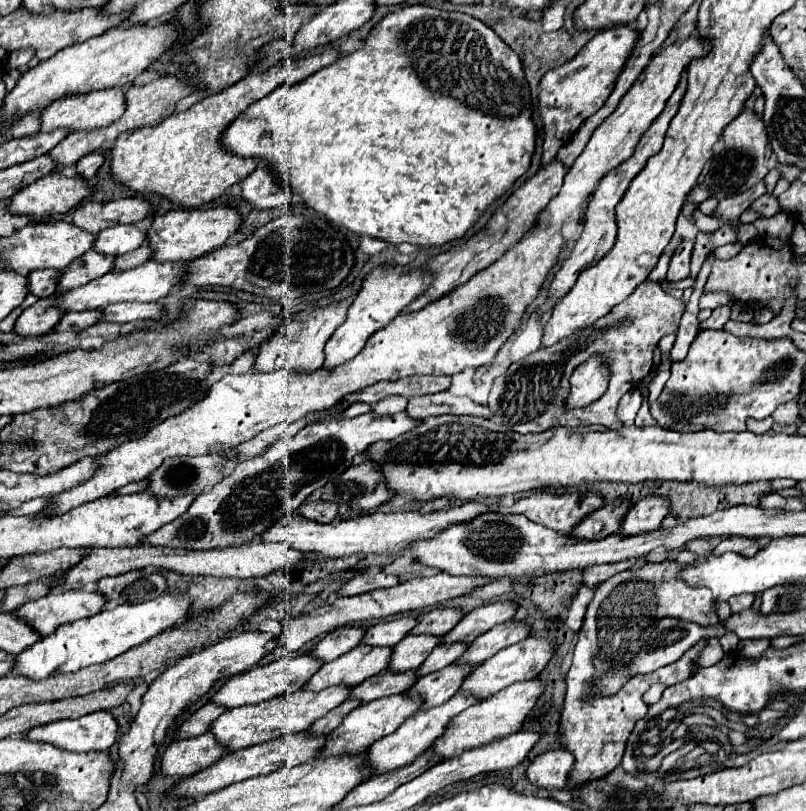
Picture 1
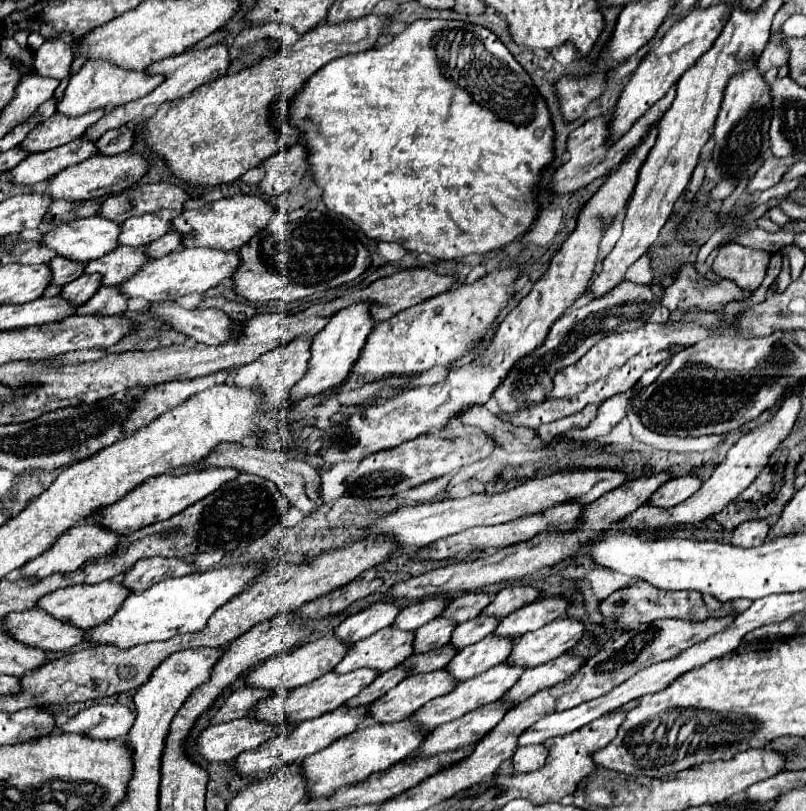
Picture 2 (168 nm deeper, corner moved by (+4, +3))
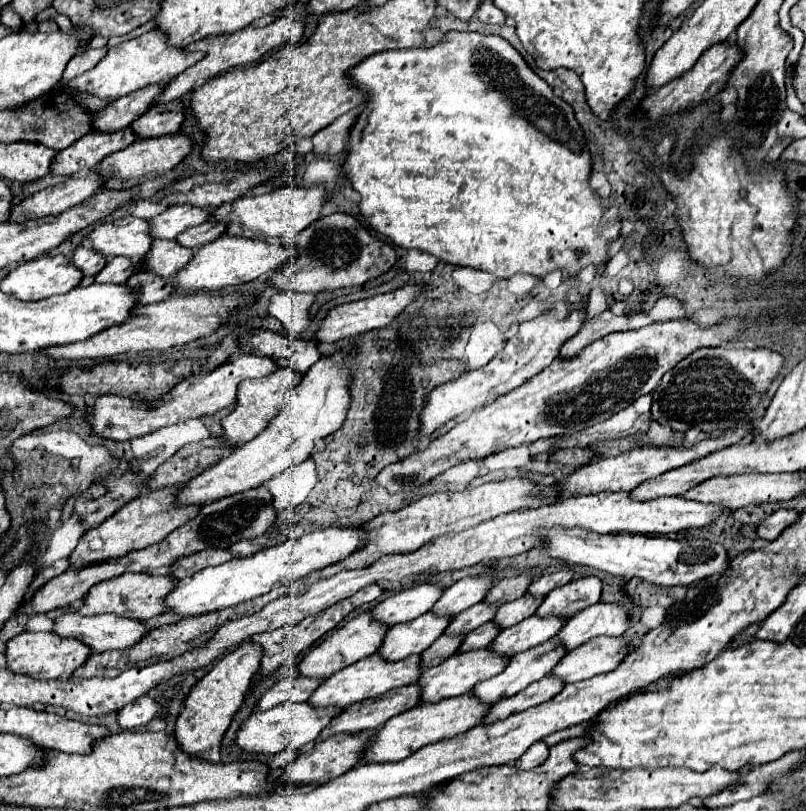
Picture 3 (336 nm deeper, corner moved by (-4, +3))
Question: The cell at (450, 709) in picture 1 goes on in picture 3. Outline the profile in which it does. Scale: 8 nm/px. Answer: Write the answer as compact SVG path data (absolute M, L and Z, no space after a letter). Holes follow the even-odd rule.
M549 639L529 651L513 655L503 673L477 683L473 693L483 703L497 703L505 697L513 697L531 683L551 675L553 667L563 659L565 653L567 651L561 651L561 647Z

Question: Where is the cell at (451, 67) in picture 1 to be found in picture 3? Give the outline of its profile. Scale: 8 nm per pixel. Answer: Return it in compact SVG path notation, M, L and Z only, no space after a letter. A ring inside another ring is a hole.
M447 33L445 41L433 47L419 49L395 49L375 53L351 69L353 83L367 93L367 105L371 105L369 125L365 127L363 141L355 145L345 161L345 171L353 181L353 187L361 193L361 215L373 227L373 231L389 237L403 249L419 249L435 255L439 261L473 267L493 273L497 279L509 279L517 273L529 273L545 277L551 271L565 271L569 277L577 277L581 269L595 265L597 271L605 271L609 245L623 237L621 217L613 217L603 223L605 205L603 199L589 187L591 175L591 153L585 143L581 125L575 119L573 107L553 95L553 89L525 63L525 59L499 35L481 33Z

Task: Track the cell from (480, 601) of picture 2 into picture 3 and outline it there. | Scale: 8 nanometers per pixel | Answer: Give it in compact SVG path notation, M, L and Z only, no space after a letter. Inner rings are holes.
M521 573L517 577L505 577L505 579L499 579L493 589L489 591L485 603L509 603L509 601L515 601L519 597L523 597L529 589L529 583L533 583L535 575L529 575L529 573Z

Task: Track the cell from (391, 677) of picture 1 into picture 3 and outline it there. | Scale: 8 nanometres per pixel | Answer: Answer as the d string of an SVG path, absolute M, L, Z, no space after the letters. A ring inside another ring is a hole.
M493 621L477 627L475 631L471 631L465 637L465 641L463 641L463 645L461 645L459 651L473 651L473 649L485 649L485 647L489 647L489 643L493 641L493 635L497 635L497 631L501 631L501 629Z

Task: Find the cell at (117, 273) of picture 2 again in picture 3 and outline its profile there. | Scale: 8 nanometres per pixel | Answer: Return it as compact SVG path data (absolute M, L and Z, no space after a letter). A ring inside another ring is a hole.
M157 239L151 251L147 253L143 267L165 279L171 279L181 267L185 267L185 263L189 263L191 257L193 257L193 249L181 247L177 241Z

